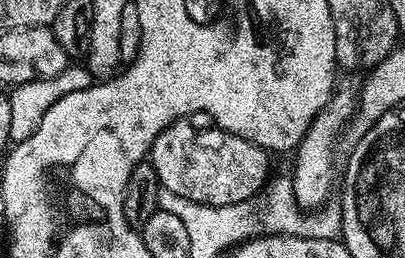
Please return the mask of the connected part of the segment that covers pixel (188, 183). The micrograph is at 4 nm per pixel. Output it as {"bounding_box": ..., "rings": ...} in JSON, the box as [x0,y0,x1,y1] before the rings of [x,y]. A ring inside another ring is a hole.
{"bounding_box":[147,121,270,206],"rings":[[[192,121],[171,122],[155,136],[147,158],[161,181],[162,190],[208,206],[239,204],[256,199],[270,179],[270,155],[255,144],[220,128],[196,130]]]}

